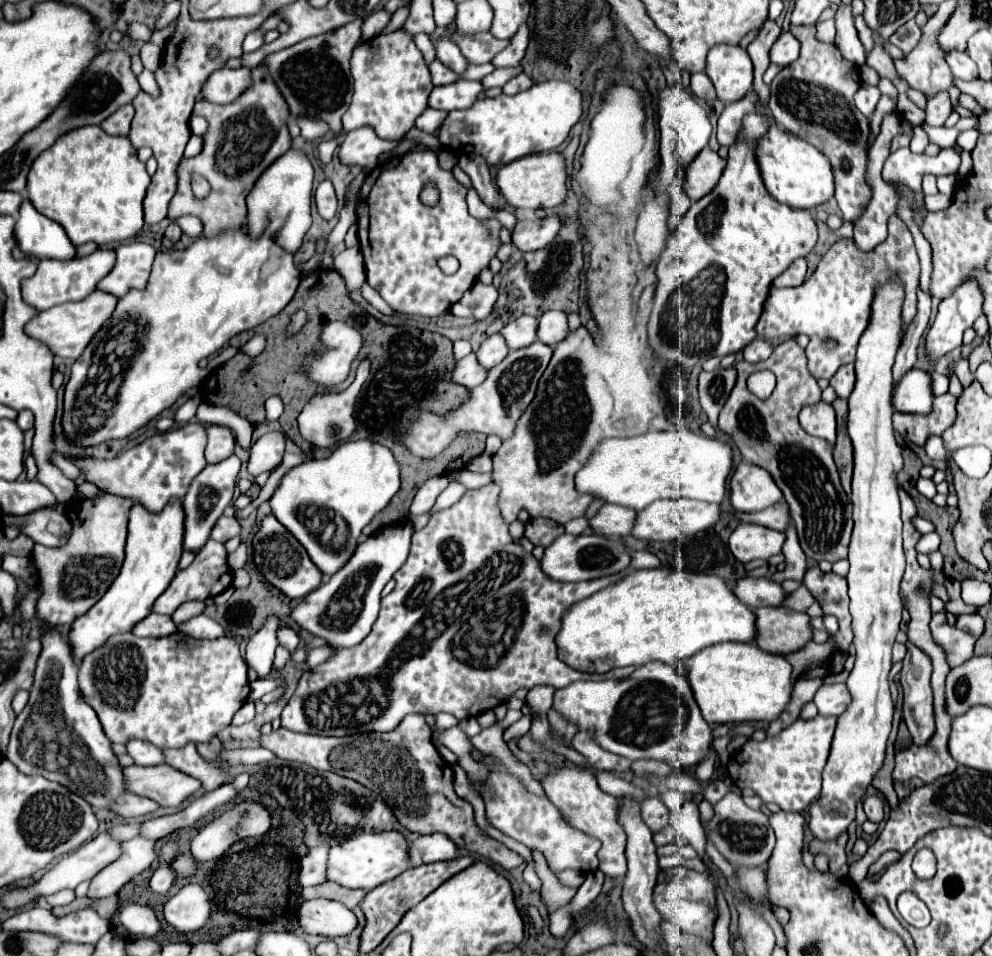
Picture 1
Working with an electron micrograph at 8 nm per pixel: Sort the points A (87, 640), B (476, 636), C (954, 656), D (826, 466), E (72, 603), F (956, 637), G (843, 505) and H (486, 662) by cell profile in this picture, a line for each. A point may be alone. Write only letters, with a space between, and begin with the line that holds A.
A
B H
C F
D G
E

